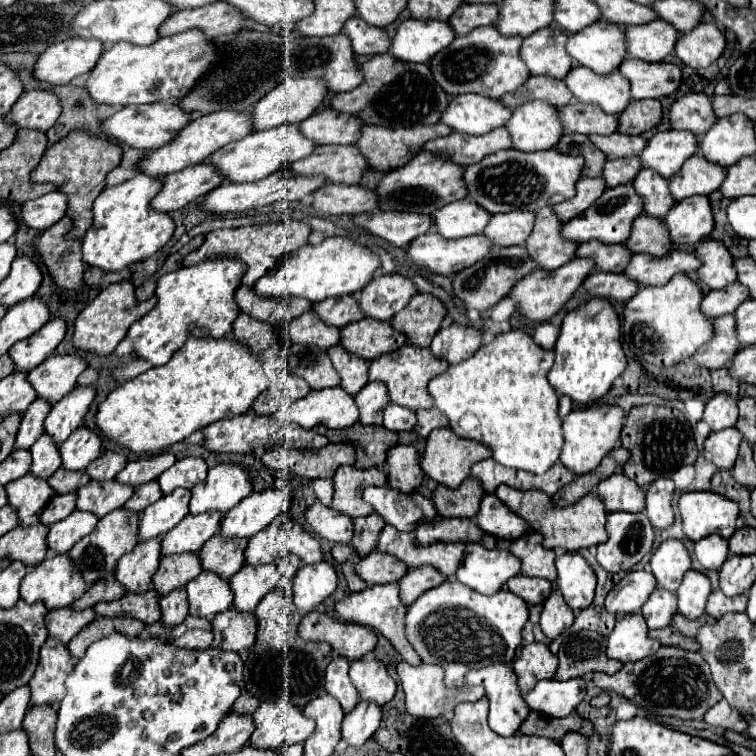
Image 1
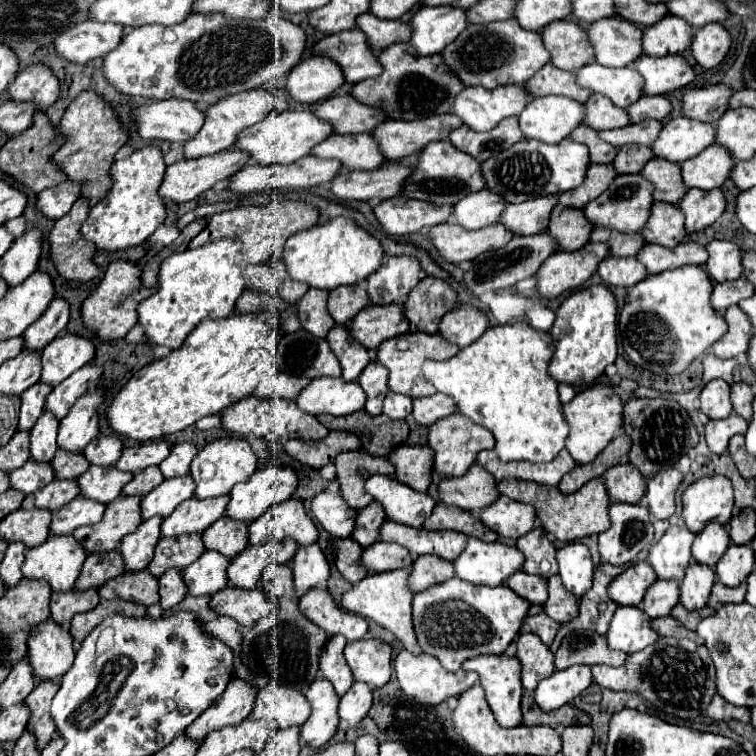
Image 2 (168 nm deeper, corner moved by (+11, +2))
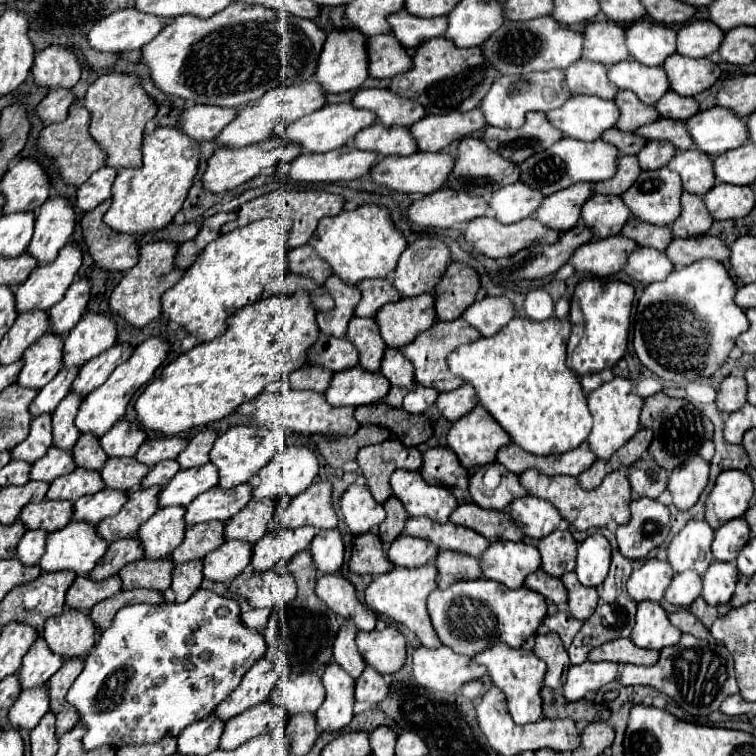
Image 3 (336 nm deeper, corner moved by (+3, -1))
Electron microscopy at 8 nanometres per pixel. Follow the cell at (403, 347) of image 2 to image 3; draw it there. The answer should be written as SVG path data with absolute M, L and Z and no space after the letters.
M457 318L453 322L439 322L437 320L429 330L421 332L421 336L417 336L411 344L401 348L401 354L411 360L413 376L415 376L417 386L429 386L429 388L435 388L437 392L451 392L451 390L459 388L463 382L461 382L461 378L449 374L445 358L455 348L459 348L463 344L471 344L471 342L475 342L479 338L481 336L477 334L477 330L473 330L471 326L465 326L465 320L461 320L461 318Z

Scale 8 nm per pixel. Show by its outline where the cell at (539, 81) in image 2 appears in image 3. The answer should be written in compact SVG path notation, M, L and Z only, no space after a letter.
M577 60L565 70L567 86L573 94L589 94L603 100L611 100L617 94L617 88L607 78L607 66Z

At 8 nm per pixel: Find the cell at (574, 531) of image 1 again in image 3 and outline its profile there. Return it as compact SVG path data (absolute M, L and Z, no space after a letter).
M525 470L519 476L521 486L537 498L543 498L547 502L551 502L563 520L567 520L569 524L573 524L577 530L589 530L589 528L603 528L609 522L617 522L619 526L629 522L629 502L631 502L631 490L629 490L629 480L625 470L615 470L613 474L609 474L601 486L597 486L597 490L581 490L581 486L577 486L577 478L571 476L541 476L537 474L537 470Z

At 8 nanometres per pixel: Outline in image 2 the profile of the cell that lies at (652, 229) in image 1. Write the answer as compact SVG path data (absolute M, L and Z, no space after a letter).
M655 203L641 235L647 243L659 243L673 249L687 237L685 215L681 215L681 209L673 203Z

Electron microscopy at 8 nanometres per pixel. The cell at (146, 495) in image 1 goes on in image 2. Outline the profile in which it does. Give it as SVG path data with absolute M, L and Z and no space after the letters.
M147 467L147 471L139 471L129 485L125 485L123 495L147 495L153 487L157 487L165 477L159 467Z

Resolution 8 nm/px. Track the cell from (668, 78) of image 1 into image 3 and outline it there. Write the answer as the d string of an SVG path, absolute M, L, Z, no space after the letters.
M673 54L663 62L669 88L681 96L695 96L715 84L721 70L707 58L687 58Z

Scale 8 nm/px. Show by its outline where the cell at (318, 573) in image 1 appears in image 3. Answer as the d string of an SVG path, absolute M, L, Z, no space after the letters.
M321 530L315 534L309 552L317 568L317 576L337 574L343 564L343 540L339 530Z

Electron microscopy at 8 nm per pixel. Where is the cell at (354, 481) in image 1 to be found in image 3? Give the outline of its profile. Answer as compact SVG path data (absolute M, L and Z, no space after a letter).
M385 440L381 444L375 444L375 446L365 446L357 452L357 464L359 464L359 472L361 476L365 476L367 480L367 486L373 494L373 498L383 504L389 496L391 496L391 490L389 490L389 476L397 470L397 468L403 468L403 470L411 470L415 472L417 468L421 468L421 452L417 448L405 448L401 446L397 440Z

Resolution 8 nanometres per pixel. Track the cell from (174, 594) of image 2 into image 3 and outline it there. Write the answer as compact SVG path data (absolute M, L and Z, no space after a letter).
M201 560L175 566L173 582L171 582L171 590L175 592L175 602L187 602L191 598L191 594L195 590L199 590L201 580L203 580Z

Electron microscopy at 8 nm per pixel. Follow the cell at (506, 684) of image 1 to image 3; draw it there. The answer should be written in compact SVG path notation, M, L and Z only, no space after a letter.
M499 642L497 646L491 646L491 648L483 650L481 654L477 654L475 662L483 664L487 668L491 682L497 688L501 688L501 692L505 694L507 708L509 708L509 714L515 724L531 724L531 722L541 720L539 690L541 690L541 682L545 676L545 664L539 658L535 658L533 652L527 652L523 648L513 650L513 648L507 648L503 642Z

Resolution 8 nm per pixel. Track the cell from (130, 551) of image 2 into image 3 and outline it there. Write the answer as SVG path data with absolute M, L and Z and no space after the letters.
M159 508L139 530L137 538L145 550L145 558L167 558L173 548L181 544L185 522L183 522L185 508Z

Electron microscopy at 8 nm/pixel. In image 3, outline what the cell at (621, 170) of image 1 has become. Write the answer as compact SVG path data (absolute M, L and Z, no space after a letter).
M647 142L637 154L637 160L641 170L657 170L657 168L663 168L673 154L675 150L667 142Z

